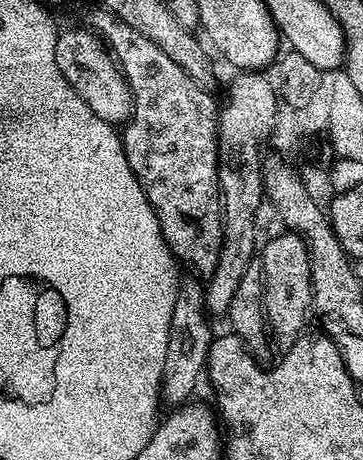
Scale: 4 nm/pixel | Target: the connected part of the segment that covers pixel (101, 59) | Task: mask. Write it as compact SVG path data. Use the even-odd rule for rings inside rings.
M88 27L69 28L58 31L55 42L55 66L71 82L75 94L95 110L103 122L114 126L124 125L126 120L131 118L133 113L133 95L125 75L121 73L121 67L114 60L112 52L109 51L104 40L96 32Z

